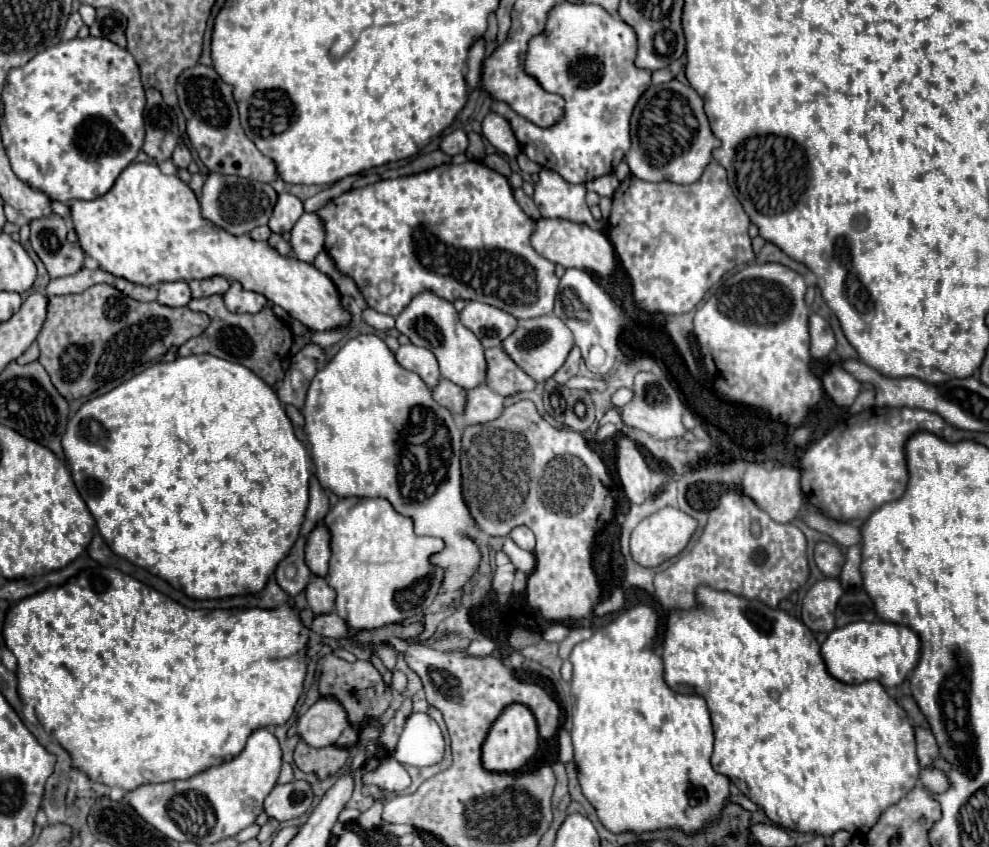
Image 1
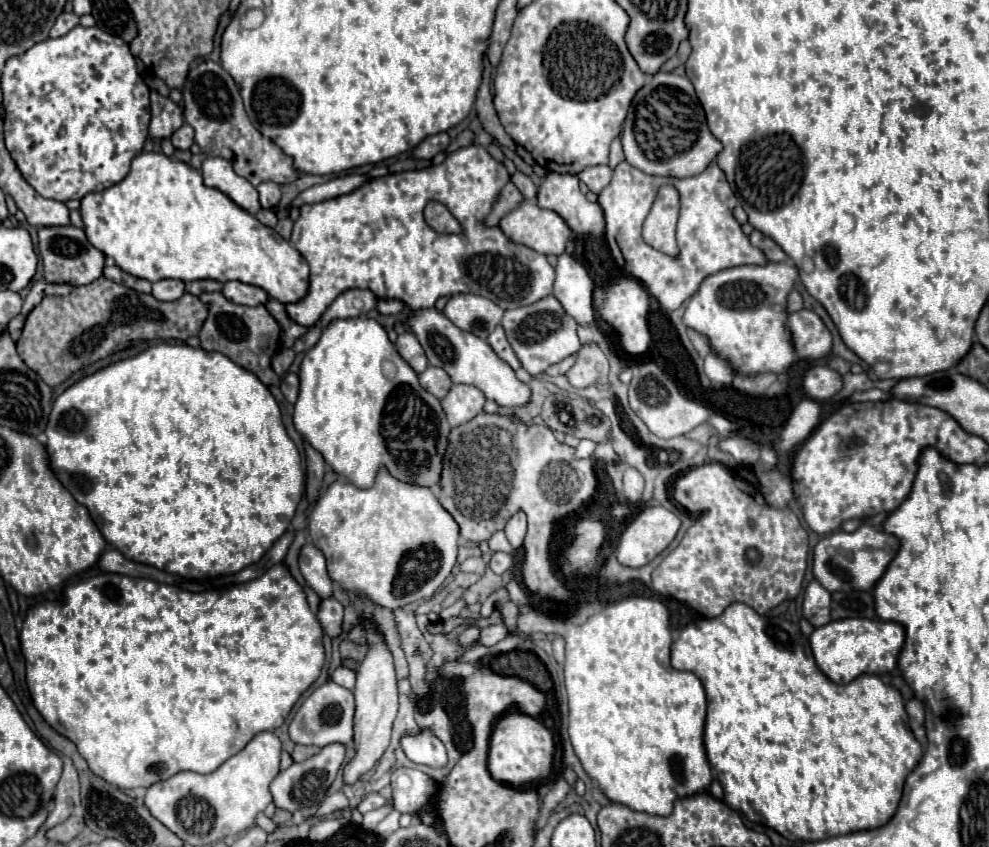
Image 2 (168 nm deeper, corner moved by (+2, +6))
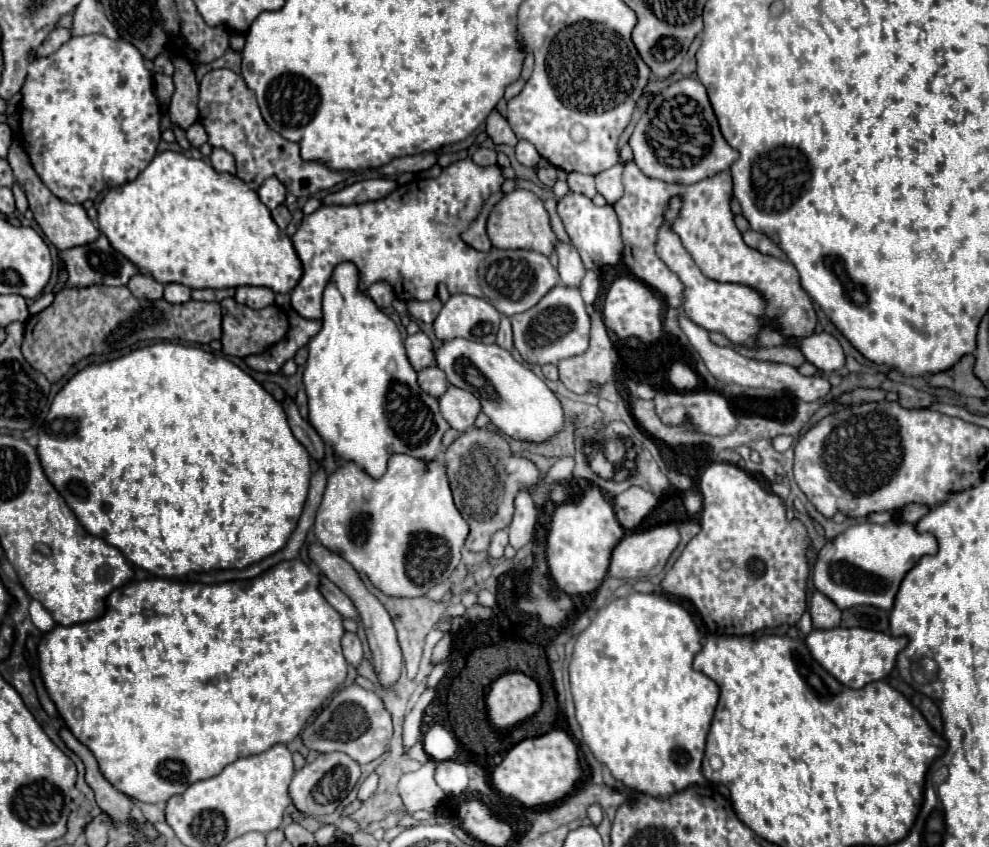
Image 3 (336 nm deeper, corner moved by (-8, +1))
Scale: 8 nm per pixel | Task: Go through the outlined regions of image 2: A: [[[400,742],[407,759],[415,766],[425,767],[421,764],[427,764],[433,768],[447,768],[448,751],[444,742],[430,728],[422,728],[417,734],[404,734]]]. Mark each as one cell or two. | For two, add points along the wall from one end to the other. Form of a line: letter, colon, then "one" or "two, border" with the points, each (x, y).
A: one

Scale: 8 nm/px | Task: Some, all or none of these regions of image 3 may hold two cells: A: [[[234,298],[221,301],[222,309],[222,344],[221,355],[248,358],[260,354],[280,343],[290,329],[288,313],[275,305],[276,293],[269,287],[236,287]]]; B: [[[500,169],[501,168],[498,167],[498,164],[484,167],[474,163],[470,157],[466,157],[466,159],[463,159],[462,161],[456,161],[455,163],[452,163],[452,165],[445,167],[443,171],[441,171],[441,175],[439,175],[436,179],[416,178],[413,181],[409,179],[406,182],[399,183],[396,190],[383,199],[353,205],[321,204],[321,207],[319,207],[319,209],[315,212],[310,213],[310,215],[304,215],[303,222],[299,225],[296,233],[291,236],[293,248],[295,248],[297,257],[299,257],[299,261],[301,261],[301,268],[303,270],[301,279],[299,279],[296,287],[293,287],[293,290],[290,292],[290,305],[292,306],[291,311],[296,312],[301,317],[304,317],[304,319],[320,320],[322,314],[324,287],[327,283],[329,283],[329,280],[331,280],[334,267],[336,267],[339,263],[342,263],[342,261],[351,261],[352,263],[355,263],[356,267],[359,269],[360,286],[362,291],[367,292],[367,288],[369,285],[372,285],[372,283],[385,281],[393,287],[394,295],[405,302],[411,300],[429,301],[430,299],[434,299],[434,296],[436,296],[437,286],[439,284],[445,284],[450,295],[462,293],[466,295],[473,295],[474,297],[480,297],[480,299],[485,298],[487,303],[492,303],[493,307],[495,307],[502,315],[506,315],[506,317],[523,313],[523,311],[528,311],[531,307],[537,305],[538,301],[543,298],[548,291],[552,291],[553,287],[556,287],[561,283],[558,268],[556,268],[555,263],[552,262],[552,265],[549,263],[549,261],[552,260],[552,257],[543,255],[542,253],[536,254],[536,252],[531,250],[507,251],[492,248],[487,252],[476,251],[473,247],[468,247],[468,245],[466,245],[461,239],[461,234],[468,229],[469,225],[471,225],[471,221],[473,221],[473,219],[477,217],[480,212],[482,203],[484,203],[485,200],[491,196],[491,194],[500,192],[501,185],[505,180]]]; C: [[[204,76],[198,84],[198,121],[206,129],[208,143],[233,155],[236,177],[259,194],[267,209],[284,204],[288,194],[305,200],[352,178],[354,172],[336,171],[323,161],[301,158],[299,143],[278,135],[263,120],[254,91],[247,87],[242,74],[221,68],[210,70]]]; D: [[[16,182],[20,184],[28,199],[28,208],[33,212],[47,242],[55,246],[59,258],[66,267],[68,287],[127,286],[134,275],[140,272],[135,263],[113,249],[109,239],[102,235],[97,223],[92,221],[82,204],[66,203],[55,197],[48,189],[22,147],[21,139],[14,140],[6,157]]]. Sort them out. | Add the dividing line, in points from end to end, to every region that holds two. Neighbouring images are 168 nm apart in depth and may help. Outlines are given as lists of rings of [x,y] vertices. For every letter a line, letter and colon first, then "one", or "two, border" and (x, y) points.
A: two, border (233, 298), (241, 304), (255, 309), (273, 304)
B: one
C: two, border (256, 191), (269, 176), (273, 175), (288, 193)
D: two, border (101, 233), (91, 242), (72, 246), (63, 250), (60, 254)

